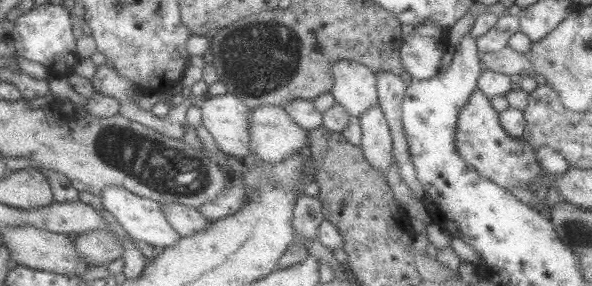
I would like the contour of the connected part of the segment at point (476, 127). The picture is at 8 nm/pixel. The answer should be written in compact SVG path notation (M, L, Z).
M479 88L467 100L456 123L456 150L472 168L484 178L508 189L533 188L543 168L535 155L534 146L522 137L510 136L500 125L499 112L490 104L489 97Z

